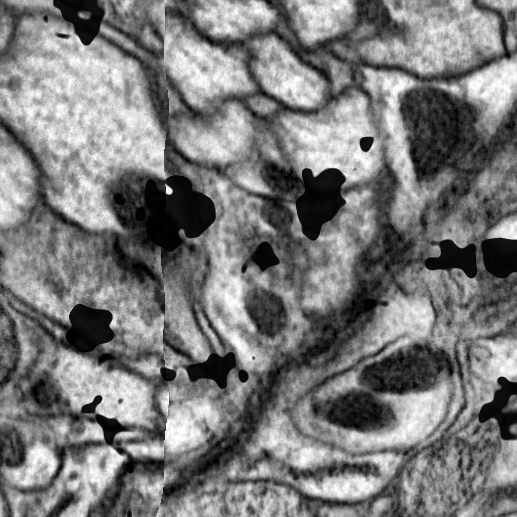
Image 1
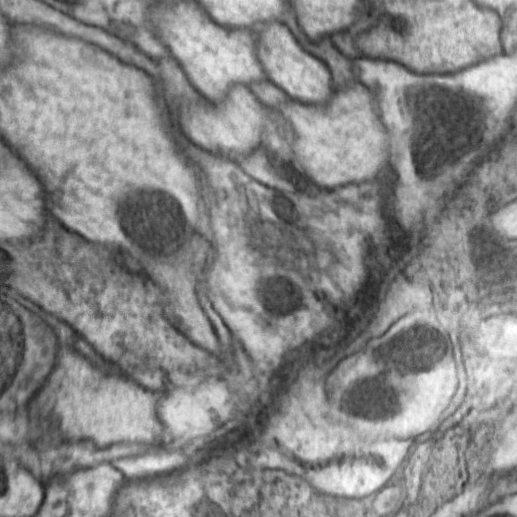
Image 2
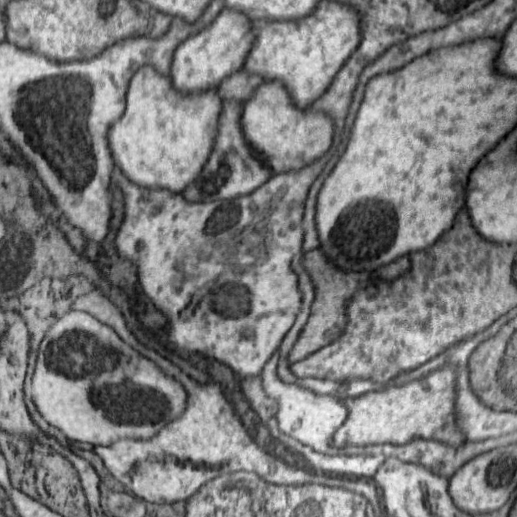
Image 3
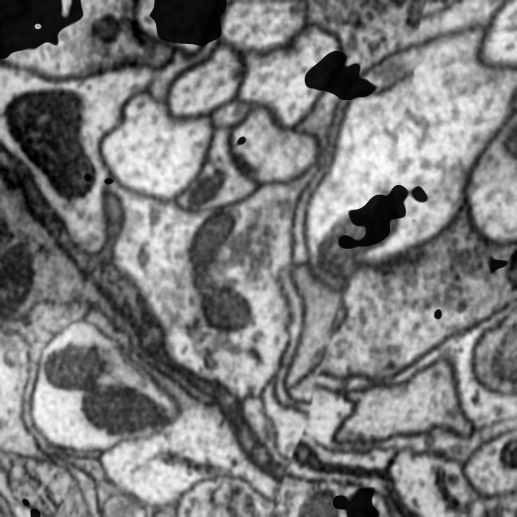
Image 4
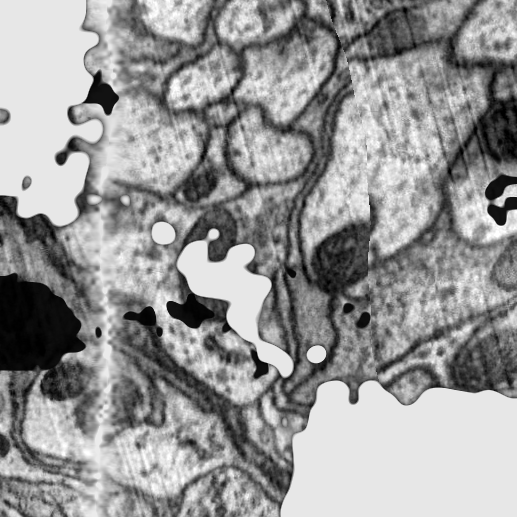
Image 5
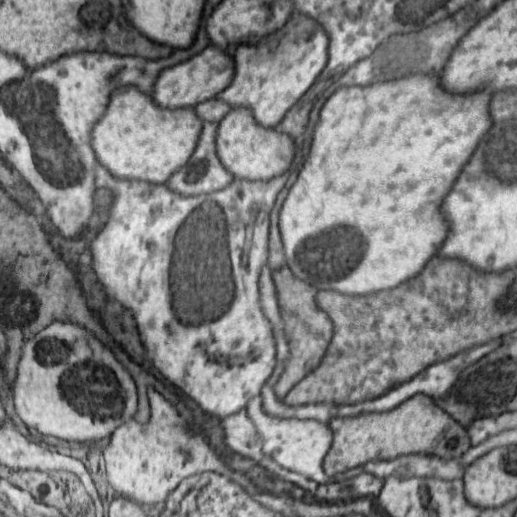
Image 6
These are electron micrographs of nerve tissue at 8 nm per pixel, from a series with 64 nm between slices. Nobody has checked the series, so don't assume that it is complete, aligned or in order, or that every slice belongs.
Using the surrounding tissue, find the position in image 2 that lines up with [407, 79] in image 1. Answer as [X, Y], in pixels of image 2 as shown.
[404, 73]

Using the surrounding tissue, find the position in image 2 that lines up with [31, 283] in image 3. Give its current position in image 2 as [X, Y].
[468, 275]

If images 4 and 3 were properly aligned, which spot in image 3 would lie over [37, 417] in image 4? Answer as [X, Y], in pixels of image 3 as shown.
[32, 407]

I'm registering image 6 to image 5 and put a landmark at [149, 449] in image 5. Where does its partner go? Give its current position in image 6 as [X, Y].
[140, 451]

